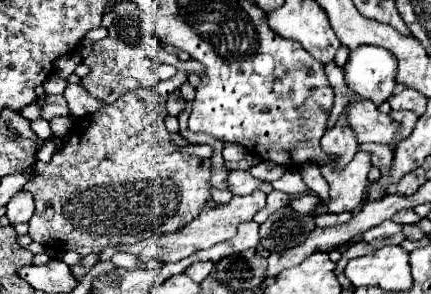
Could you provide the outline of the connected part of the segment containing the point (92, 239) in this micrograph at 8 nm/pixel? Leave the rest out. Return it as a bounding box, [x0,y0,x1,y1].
[24,88,210,256]

